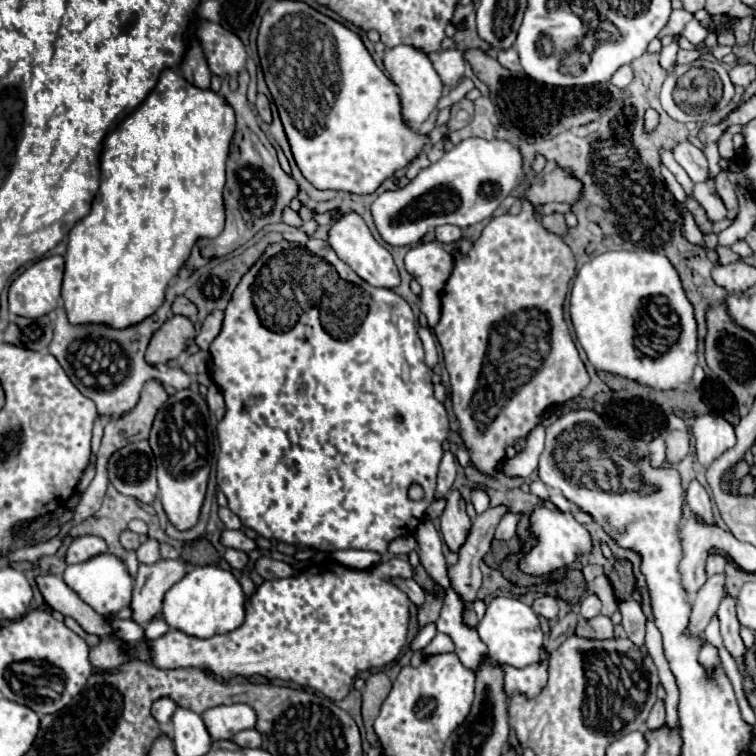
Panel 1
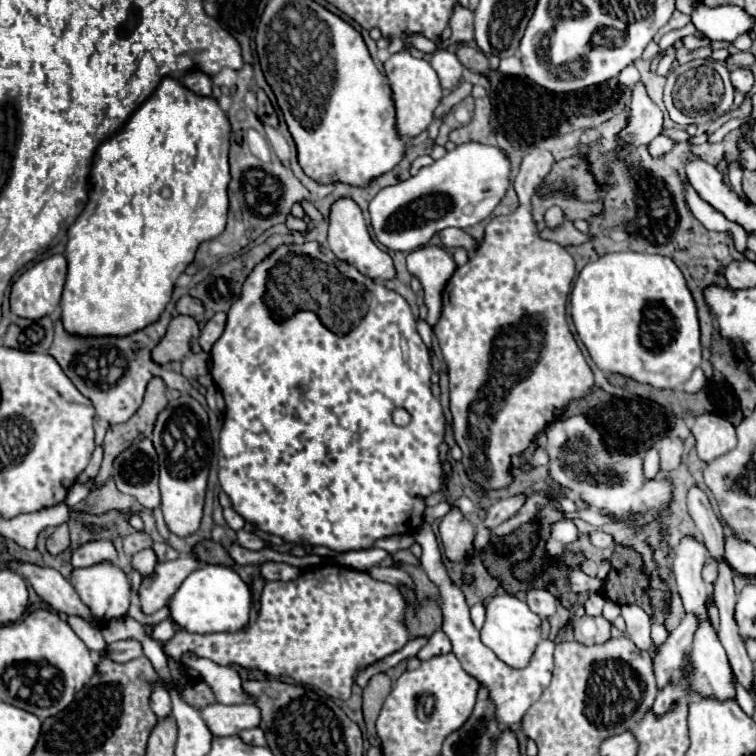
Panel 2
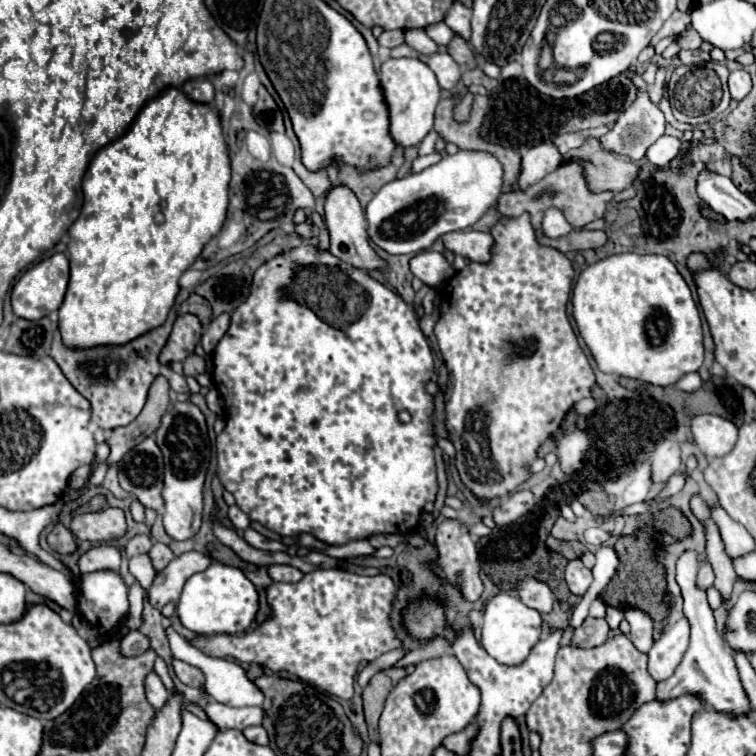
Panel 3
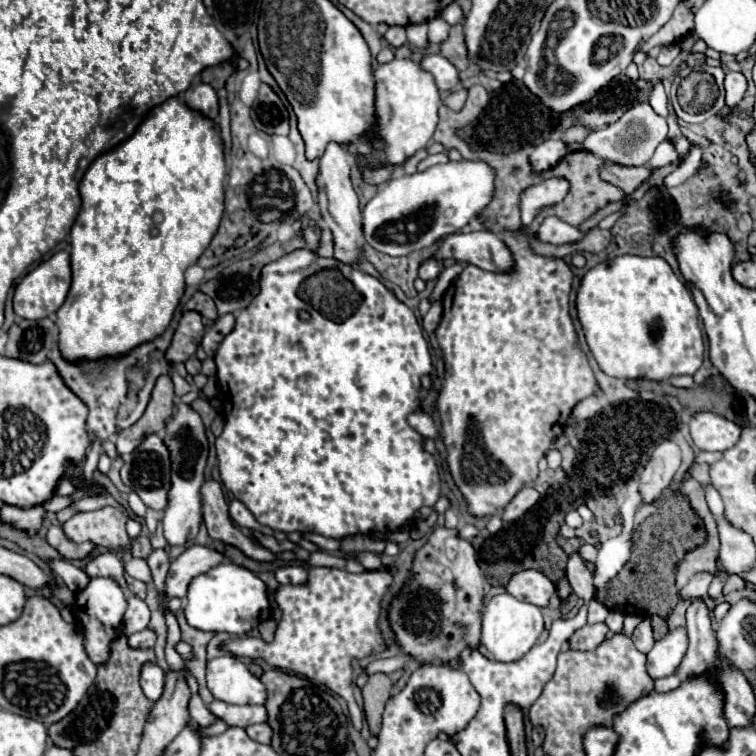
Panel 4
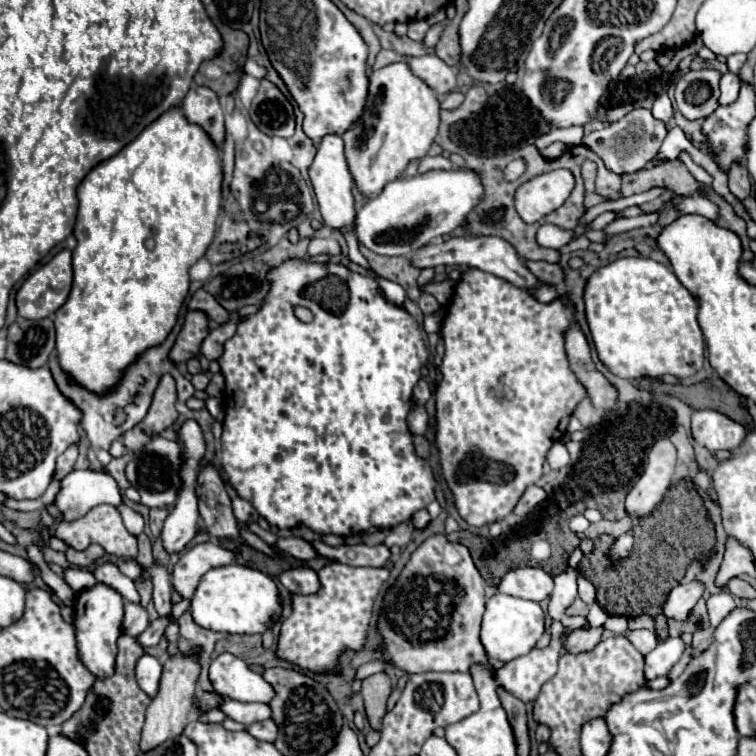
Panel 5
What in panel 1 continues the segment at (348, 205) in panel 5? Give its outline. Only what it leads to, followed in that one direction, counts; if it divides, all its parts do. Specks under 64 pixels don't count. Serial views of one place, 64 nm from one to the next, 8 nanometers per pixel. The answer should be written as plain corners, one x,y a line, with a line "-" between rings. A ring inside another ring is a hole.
344,214
342,218
338,218
334,222
334,226
330,228
328,244
334,248
338,258
344,260
368,284
372,284
376,288
388,288
388,290
392,290
400,284
400,274
398,274
392,254
374,240
372,232
368,230
368,226
364,224
364,220
358,214

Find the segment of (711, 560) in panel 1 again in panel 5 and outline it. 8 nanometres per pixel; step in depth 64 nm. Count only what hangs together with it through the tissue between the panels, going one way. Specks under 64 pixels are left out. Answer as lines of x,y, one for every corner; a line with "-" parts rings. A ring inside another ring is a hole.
692,580
688,584
676,586
664,604
664,616
666,618
676,618
676,620
686,620
692,614
694,604
700,600
704,594
704,584
698,580

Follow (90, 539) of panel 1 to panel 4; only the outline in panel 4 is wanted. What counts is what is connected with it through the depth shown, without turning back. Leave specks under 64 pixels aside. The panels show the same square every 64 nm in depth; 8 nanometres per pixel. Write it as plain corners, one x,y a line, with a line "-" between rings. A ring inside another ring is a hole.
104,552
104,554
94,554
88,558
84,572
88,576
110,576
114,578
122,588
126,588
124,582
124,566
122,560
114,552

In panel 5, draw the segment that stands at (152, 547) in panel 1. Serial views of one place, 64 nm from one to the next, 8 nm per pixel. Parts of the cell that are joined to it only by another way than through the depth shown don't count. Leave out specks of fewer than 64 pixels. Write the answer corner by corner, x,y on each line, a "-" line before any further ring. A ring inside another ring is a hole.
124,560
124,562
120,564
120,570
122,570
122,574
126,574
126,576
132,578
132,580
140,578
140,574
144,572
144,568
142,568
136,560

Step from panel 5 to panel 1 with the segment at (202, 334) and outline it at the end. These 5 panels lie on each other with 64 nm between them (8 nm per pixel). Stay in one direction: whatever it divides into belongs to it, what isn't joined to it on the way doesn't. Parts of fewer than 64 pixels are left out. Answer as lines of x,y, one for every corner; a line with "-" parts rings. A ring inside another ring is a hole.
186,316
168,318
152,336
146,352
148,364
166,364
168,360
176,360
184,350
186,342
194,338
194,326

